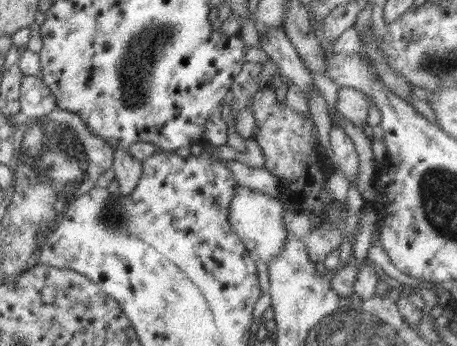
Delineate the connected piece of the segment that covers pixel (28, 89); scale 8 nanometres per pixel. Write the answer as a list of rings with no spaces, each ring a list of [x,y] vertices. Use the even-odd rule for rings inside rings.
[[[24,75],[19,96],[20,113],[27,122],[38,122],[58,107],[55,96],[42,80]]]

